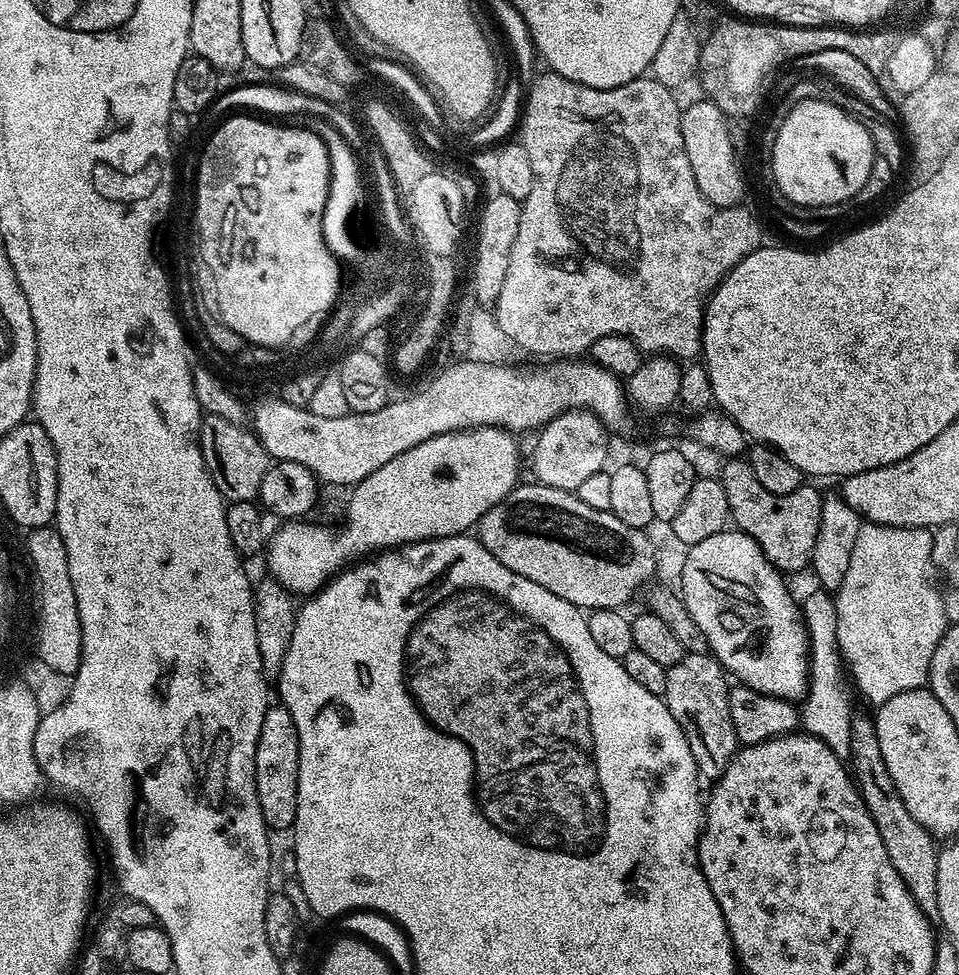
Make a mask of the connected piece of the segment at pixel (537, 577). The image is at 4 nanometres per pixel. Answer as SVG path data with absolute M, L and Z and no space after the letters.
M529 482L529 484L524 483L517 483L512 492L506 494L506 498L502 498L502 502L494 505L481 518L478 525L478 539L480 544L486 546L486 550L490 550L490 554L494 554L494 558L498 558L498 562L502 562L502 566L506 566L506 570L514 570L514 574L522 574L522 578L530 578L530 582L538 582L538 586L550 590L550 594L558 594L558 598L566 598L566 602L570 602L575 608L581 610L595 610L597 608L623 609L625 607L623 604L630 603L635 598L636 591L640 587L643 589L649 583L647 580L649 579L651 581L655 577L658 548L657 545L652 545L652 540L647 536L649 534L647 531L626 526L626 522L619 520L612 512L594 510L594 506L586 506L586 502L582 502L576 497L575 492L558 490L554 486L546 486L545 484L535 482Z

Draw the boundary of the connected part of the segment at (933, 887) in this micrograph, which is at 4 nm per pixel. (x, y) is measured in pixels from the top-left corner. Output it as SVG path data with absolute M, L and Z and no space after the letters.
M853 719L850 756L853 759L852 764L850 762L850 772L854 783L860 790L870 818L874 818L874 826L878 826L878 834L882 834L882 846L886 846L886 854L890 854L894 870L898 870L902 882L906 882L910 894L924 915L929 918L938 917L938 844L912 817L910 810L906 810L906 802L902 802L894 786L894 778L890 778L890 770L886 770L886 758L882 758L882 750L878 746L875 719Z

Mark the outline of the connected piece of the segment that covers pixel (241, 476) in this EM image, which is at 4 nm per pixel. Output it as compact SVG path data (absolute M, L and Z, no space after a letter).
M205 415L200 421L200 449L210 478L214 478L214 486L218 486L225 501L255 501L259 497L262 478L270 467L270 457L255 431L226 422L226 418Z

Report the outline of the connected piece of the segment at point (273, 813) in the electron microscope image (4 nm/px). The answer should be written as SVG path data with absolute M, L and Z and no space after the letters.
M281 704L269 705L255 748L255 782L263 820L271 831L291 829L296 823L299 761L300 739L288 708Z

